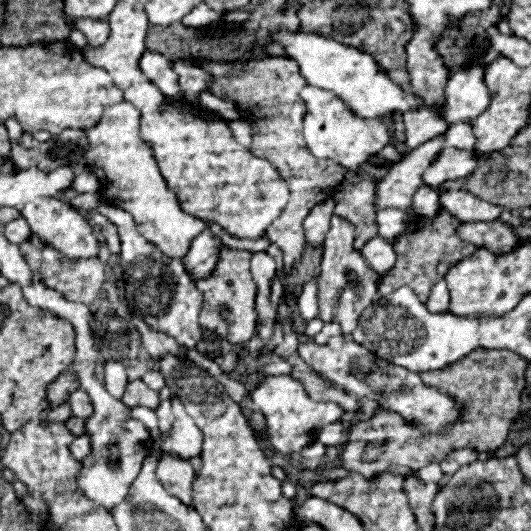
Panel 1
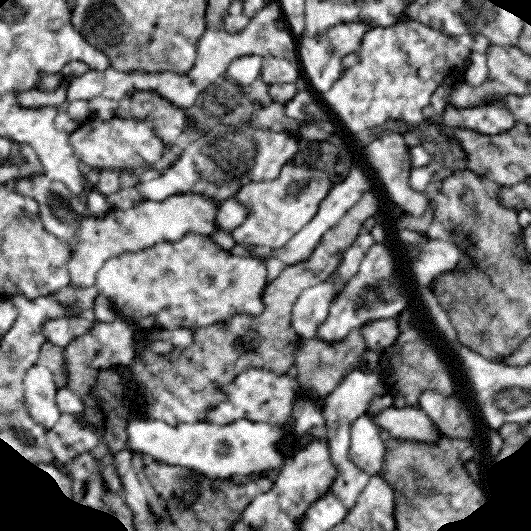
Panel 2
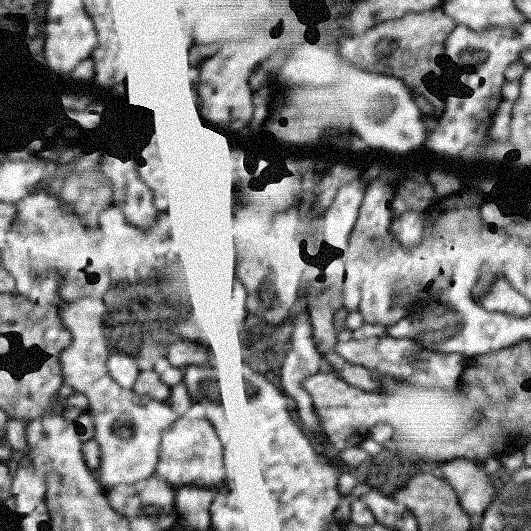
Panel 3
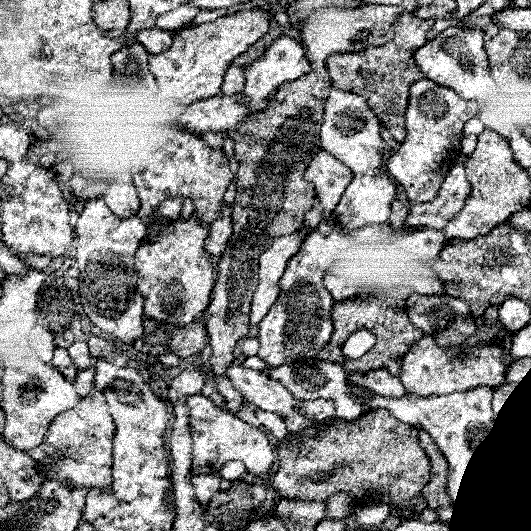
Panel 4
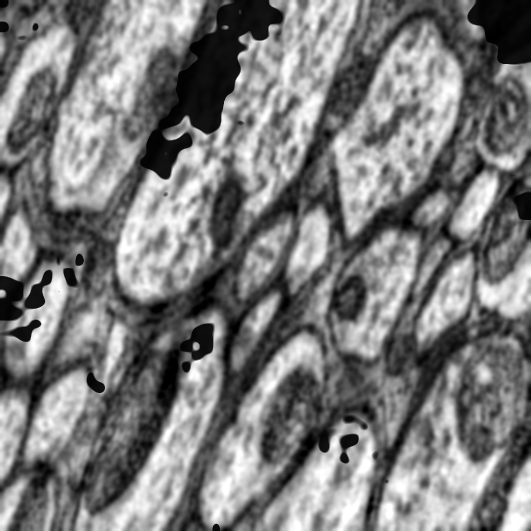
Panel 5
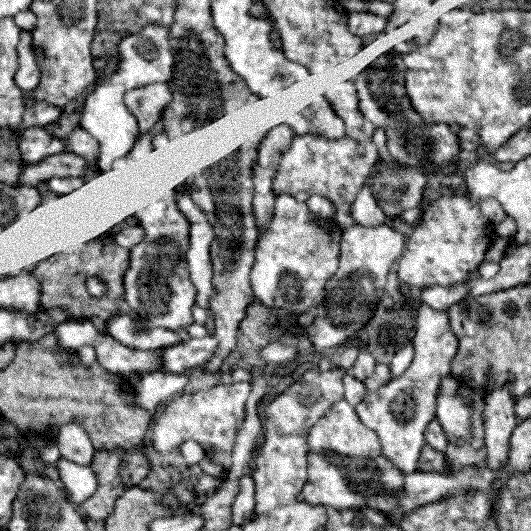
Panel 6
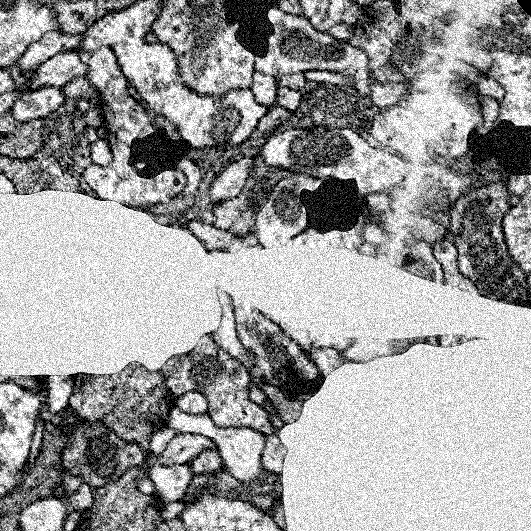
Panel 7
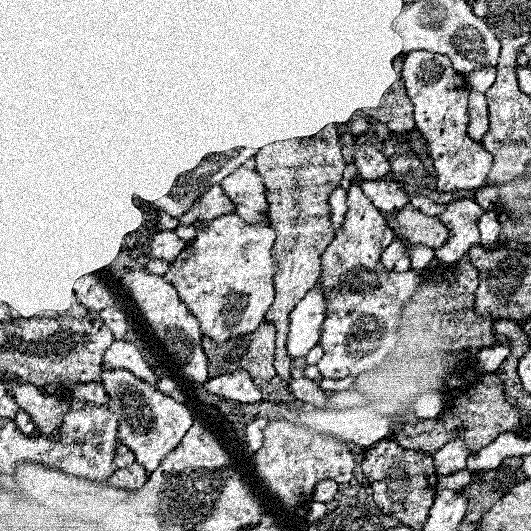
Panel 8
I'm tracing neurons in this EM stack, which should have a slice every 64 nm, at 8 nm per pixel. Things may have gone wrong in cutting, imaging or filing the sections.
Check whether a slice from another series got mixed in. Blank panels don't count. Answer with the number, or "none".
5

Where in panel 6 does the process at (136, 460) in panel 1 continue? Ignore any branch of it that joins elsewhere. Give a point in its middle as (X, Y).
(399, 413)

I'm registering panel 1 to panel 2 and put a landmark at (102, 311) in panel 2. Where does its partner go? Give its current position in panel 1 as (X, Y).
(165, 101)

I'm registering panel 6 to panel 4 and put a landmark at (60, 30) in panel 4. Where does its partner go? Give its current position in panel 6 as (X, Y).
(460, 51)

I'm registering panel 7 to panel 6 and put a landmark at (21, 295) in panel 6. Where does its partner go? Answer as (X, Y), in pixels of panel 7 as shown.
(69, 415)

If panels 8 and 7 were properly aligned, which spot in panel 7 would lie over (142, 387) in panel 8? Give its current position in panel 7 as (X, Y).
(317, 66)

